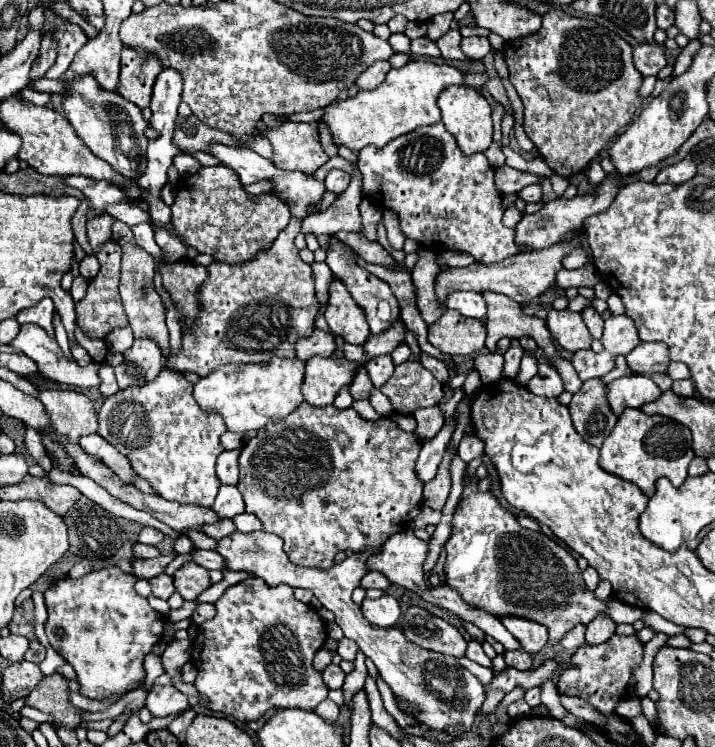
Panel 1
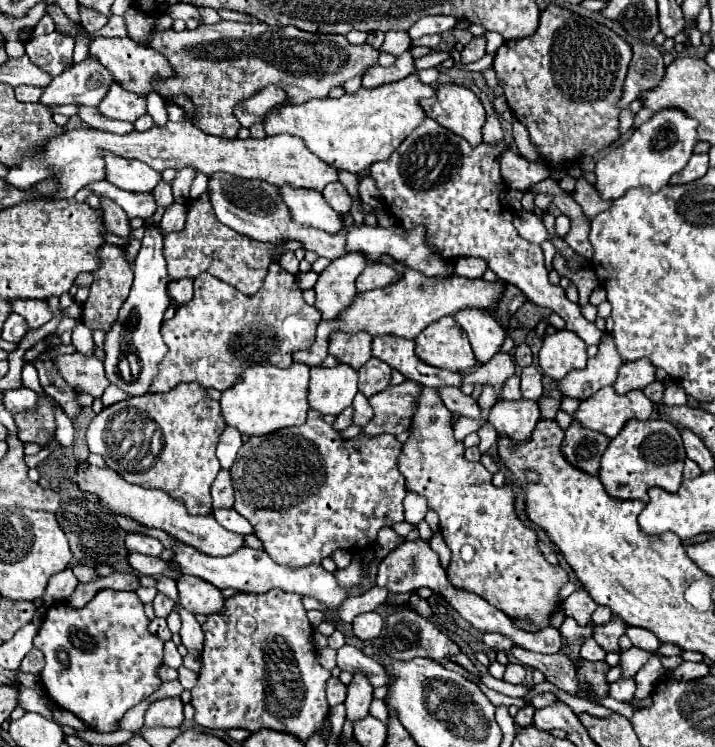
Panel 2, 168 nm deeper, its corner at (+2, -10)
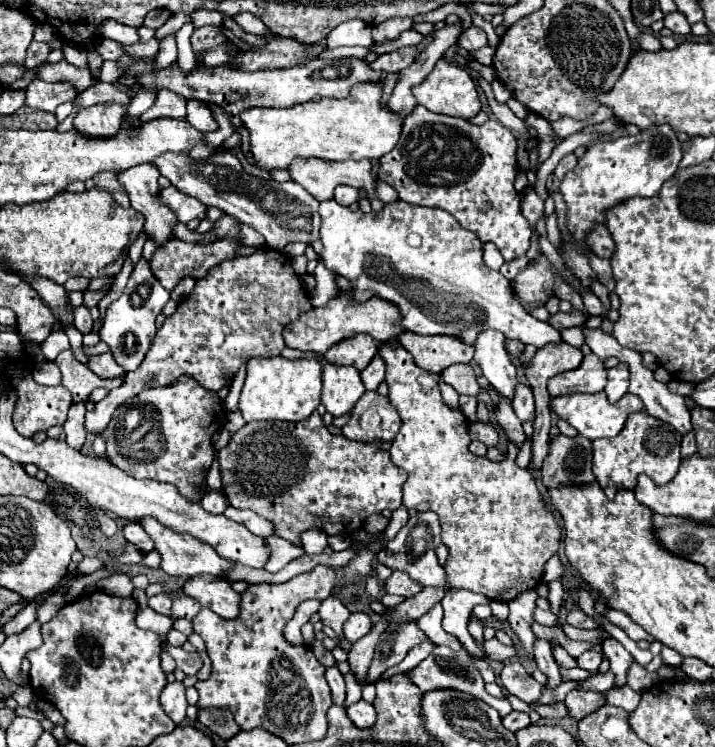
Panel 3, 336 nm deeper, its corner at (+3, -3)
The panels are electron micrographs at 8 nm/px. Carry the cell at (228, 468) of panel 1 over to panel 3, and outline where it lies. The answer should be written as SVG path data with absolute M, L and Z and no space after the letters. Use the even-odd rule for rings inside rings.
M208 489L206 495L202 497L200 505L202 505L208 513L224 513L224 509L228 507L228 501L226 501L226 495L224 495L222 491Z

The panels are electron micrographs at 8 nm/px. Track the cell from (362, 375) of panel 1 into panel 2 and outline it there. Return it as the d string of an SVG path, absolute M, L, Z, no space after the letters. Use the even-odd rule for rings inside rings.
M347 408L347 410L343 410L339 416L337 416L337 420L333 422L333 428L335 430L345 430L347 426L351 426L351 418L353 418L353 408Z

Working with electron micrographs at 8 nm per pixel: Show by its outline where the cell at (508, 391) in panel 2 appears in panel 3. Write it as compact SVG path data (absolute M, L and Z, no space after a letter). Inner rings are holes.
M518 383L518 389L514 389L514 411L520 421L530 421L534 419L534 397L532 389L524 383Z

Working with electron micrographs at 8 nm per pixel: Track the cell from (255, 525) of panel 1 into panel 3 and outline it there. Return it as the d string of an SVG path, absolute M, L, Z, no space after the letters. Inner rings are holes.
M275 535L267 537L265 541L268 549L270 549L270 559L266 563L266 569L270 573L280 571L284 565L288 565L292 559L296 559L296 557L300 557L304 553L302 547L298 547L298 545Z

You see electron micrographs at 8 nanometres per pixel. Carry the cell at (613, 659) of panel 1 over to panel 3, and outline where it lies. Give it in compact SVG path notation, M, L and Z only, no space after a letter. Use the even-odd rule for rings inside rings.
M518 661L504 663L504 667L500 671L500 679L502 679L502 687L508 693L514 693L518 699L522 699L526 703L538 701L542 697L544 687L538 685Z

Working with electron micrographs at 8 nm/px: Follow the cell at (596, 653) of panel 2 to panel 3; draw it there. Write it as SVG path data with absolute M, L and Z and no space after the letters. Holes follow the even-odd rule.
M590 649L590 651L584 651L576 661L578 661L578 667L582 667L582 669L598 671L598 665L600 665L600 661L602 661L602 653Z

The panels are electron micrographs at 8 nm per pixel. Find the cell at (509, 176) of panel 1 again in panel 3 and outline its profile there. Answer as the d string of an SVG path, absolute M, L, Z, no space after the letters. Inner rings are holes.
M598 225L598 229L594 229L594 233L590 233L590 237L586 237L586 245L590 247L590 251L594 255L604 257L604 259L610 259L614 253L614 241L604 225Z

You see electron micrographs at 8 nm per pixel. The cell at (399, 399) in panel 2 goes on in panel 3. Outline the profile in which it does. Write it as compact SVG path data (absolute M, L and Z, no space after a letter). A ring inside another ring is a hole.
M366 391L358 399L358 405L354 405L352 419L342 427L342 435L364 443L374 439L392 441L400 425L402 419L394 405L390 405L390 399L378 391Z

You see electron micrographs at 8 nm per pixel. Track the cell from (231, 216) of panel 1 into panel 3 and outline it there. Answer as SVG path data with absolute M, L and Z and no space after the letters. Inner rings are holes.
M222 215L212 225L210 233L214 233L218 237L214 243L186 243L186 241L182 241L178 237L172 237L170 241L166 241L166 245L162 245L162 249L156 249L156 253L152 255L150 263L152 263L154 275L158 277L158 281L162 283L164 289L172 291L174 285L184 277L194 277L194 279L206 277L206 273L212 267L236 257L236 249L242 247L242 243L240 243L240 223L234 217Z

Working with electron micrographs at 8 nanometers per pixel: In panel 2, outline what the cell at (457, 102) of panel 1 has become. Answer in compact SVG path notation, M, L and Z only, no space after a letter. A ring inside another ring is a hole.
M439 84L435 96L419 100L423 112L451 132L463 136L471 146L481 142L485 108L479 98L465 86Z

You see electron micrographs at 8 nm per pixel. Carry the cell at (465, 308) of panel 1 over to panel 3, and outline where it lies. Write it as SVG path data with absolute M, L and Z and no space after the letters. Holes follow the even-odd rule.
M484 329L478 333L474 347L474 361L480 365L482 375L496 391L512 399L518 381L516 367L512 365L510 355L506 351L506 337L502 337L502 333L494 329Z

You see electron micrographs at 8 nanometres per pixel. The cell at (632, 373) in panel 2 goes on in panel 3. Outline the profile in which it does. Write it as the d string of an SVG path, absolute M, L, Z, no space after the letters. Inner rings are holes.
M616 365L612 369L608 369L608 385L606 385L606 395L610 403L616 403L622 395L626 395L630 385L630 371L626 369L626 365Z

